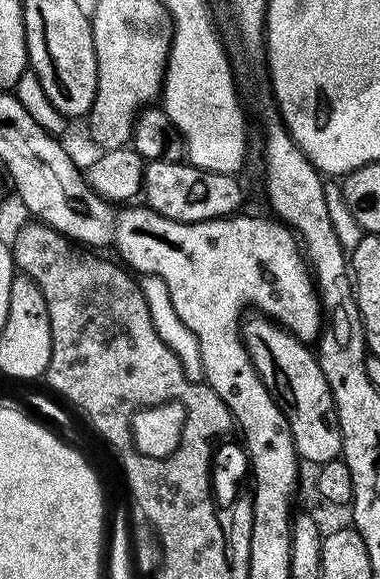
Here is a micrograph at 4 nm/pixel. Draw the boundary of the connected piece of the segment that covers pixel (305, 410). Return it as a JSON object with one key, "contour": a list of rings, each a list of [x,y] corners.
{"contour":[[[259,313],[253,316],[253,319],[245,318],[242,323],[244,348],[247,349],[254,369],[260,374],[266,389],[274,392],[274,398],[290,425],[297,456],[305,464],[313,465],[341,458],[342,433],[338,425],[334,397],[330,385],[326,385],[326,377],[313,348],[301,339],[294,338],[279,323],[273,323]]]}

